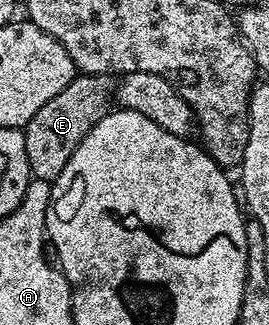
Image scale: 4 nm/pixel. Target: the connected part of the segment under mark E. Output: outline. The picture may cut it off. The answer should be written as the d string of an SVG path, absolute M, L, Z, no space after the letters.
M82 73L76 74L75 79L69 81L69 85L65 85L65 89L61 89L61 93L57 93L57 97L45 101L45 105L41 105L41 109L37 109L37 113L33 113L33 117L26 127L22 128L25 137L25 157L29 157L29 169L32 176L36 179L54 181L61 173L61 169L65 169L65 165L69 165L69 157L73 157L77 145L81 145L81 141L85 141L89 129L93 129L93 125L97 125L97 121L101 121L104 115L108 114L112 103L112 76L85 75Z

